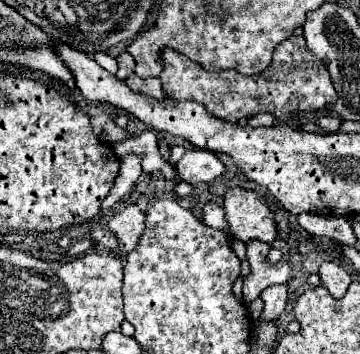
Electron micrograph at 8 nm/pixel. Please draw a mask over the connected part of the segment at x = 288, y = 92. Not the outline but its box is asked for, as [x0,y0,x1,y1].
[160,35,338,123]

